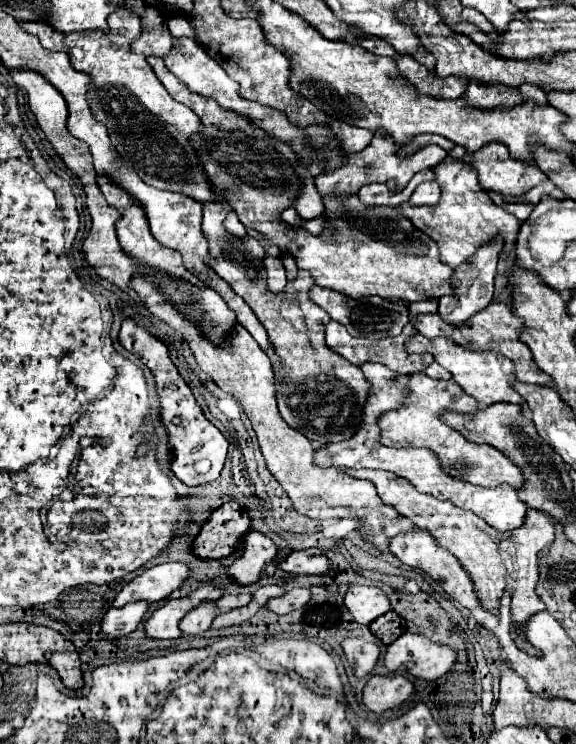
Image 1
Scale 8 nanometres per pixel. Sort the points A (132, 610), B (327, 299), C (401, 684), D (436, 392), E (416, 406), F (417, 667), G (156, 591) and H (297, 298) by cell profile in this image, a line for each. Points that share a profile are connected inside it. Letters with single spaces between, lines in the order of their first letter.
A
B
C
D E
F
G
H

